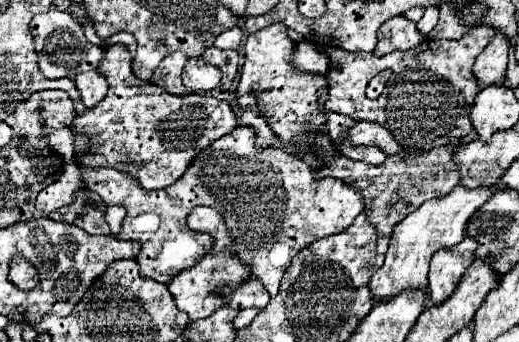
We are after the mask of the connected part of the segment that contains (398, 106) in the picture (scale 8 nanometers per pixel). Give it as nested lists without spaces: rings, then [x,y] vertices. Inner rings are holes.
[[[475,26],[459,40],[437,42],[437,48],[405,50],[383,56],[383,66],[393,74],[379,98],[367,98],[363,94],[365,84],[359,84],[359,90],[349,90],[351,94],[341,92],[341,96],[337,96],[337,90],[329,90],[325,108],[337,114],[347,114],[355,120],[381,122],[401,146],[413,150],[431,150],[459,140],[473,130],[469,110],[479,92],[473,62],[493,36],[495,30],[491,26]],[[443,122],[451,122],[451,130],[443,130]]]

